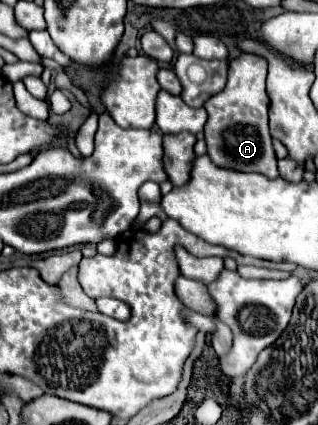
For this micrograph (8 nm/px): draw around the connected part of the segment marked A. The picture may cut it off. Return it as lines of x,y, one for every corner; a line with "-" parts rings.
243,53
241,57
230,61
227,87
205,103
205,109
209,113
209,119
205,123
205,141
207,141
207,155
215,165
245,173
261,173
269,179
275,179
279,173
267,127
269,97
265,91
265,77
267,77
267,61
263,57

